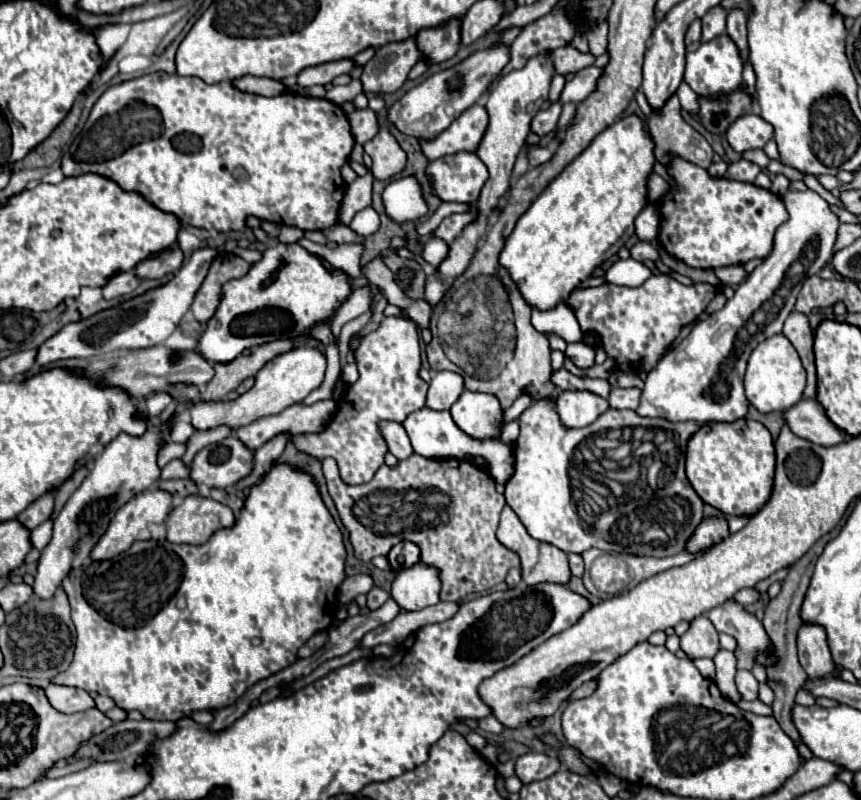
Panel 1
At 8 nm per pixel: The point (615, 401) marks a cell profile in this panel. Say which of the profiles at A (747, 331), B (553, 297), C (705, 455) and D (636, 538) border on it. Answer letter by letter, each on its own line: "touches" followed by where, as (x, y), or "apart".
A: touches (640, 399)
B: apart
C: apart
D: touches (622, 408)

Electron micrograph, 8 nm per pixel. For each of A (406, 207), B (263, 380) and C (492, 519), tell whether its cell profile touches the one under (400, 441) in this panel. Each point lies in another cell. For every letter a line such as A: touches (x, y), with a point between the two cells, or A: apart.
A: apart
B: apart
C: touches (406, 457)

